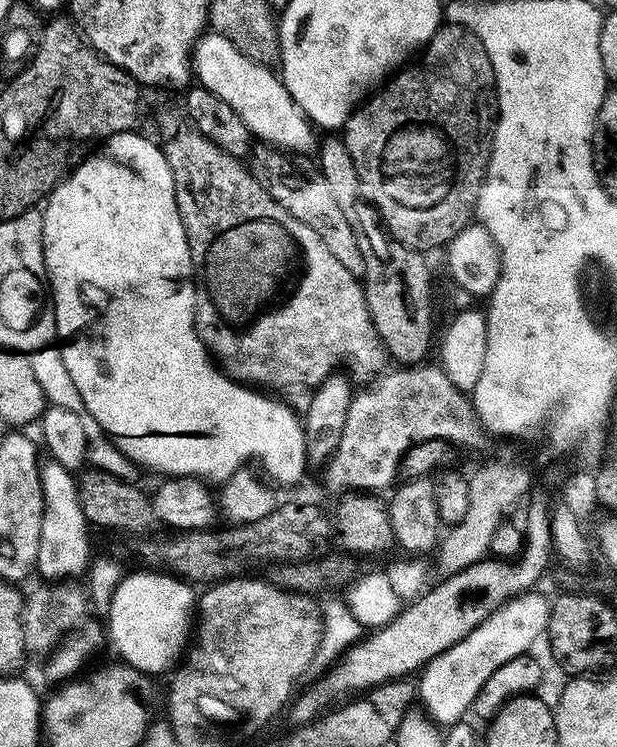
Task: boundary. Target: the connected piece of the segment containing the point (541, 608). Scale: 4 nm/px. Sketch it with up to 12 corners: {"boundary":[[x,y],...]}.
{"boundary":[[529,590],[425,664],[418,696],[459,724],[478,690],[548,631],[549,597]]}

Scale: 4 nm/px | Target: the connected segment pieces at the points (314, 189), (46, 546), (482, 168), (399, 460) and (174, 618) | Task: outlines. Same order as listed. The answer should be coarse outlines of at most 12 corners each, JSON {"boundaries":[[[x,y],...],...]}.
{"boundaries":[[[285,153],[252,161],[272,197],[309,226],[358,278],[365,258],[344,205],[321,176],[286,182]],[[40,469],[44,517],[37,573],[68,582],[89,571],[90,525],[78,480]],[[441,23],[342,139],[391,239],[477,219],[496,75]],[[443,367],[353,395],[326,464],[339,494],[387,493],[422,442],[484,448]],[[158,570],[123,575],[106,634],[158,676],[185,653],[198,596]]]}

